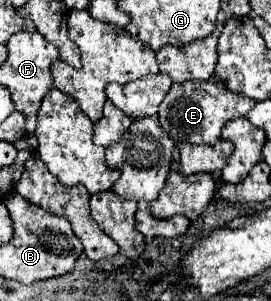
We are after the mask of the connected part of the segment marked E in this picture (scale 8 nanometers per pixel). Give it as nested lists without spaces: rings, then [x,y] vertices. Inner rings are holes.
[[[213,75],[207,83],[205,81],[185,81],[173,83],[167,97],[159,105],[159,121],[161,127],[173,137],[173,141],[189,141],[189,143],[205,143],[213,145],[221,137],[221,129],[233,117],[247,115],[247,111],[255,105],[253,99],[233,93],[227,85]]]

